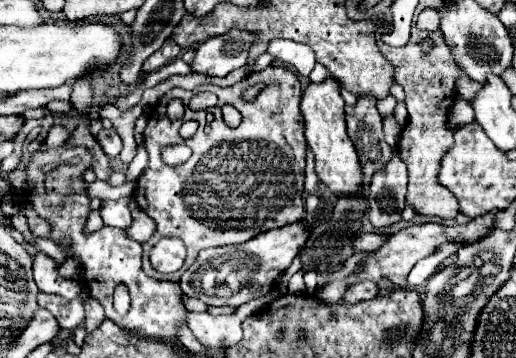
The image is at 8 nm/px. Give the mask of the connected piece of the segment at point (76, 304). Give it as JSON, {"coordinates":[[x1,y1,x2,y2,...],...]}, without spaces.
{"coordinates":[[84,288,80,298,74,298,74,300,66,300,58,294,44,294,44,292,38,292,36,296,36,302,38,306,46,308,60,324,60,328,66,328,66,330,74,330,76,326,80,326,84,322,84,302,88,300,88,290]]}

